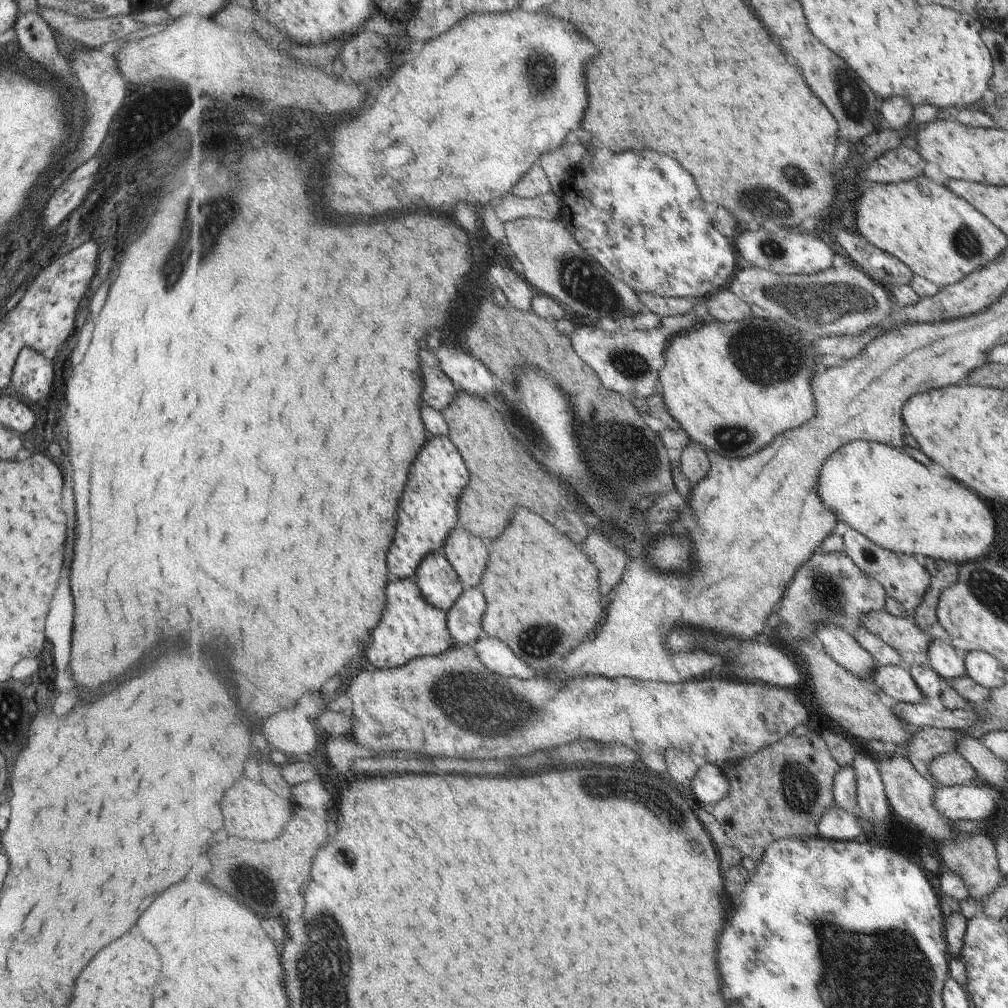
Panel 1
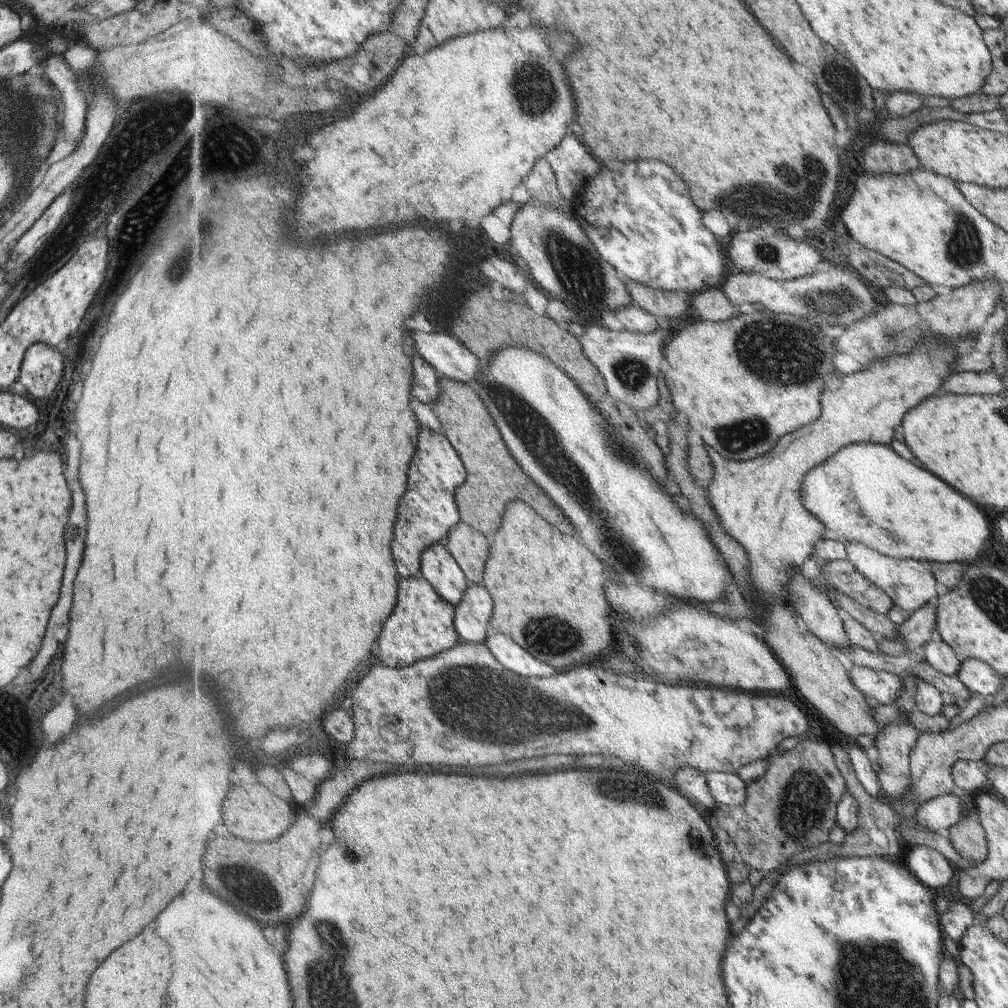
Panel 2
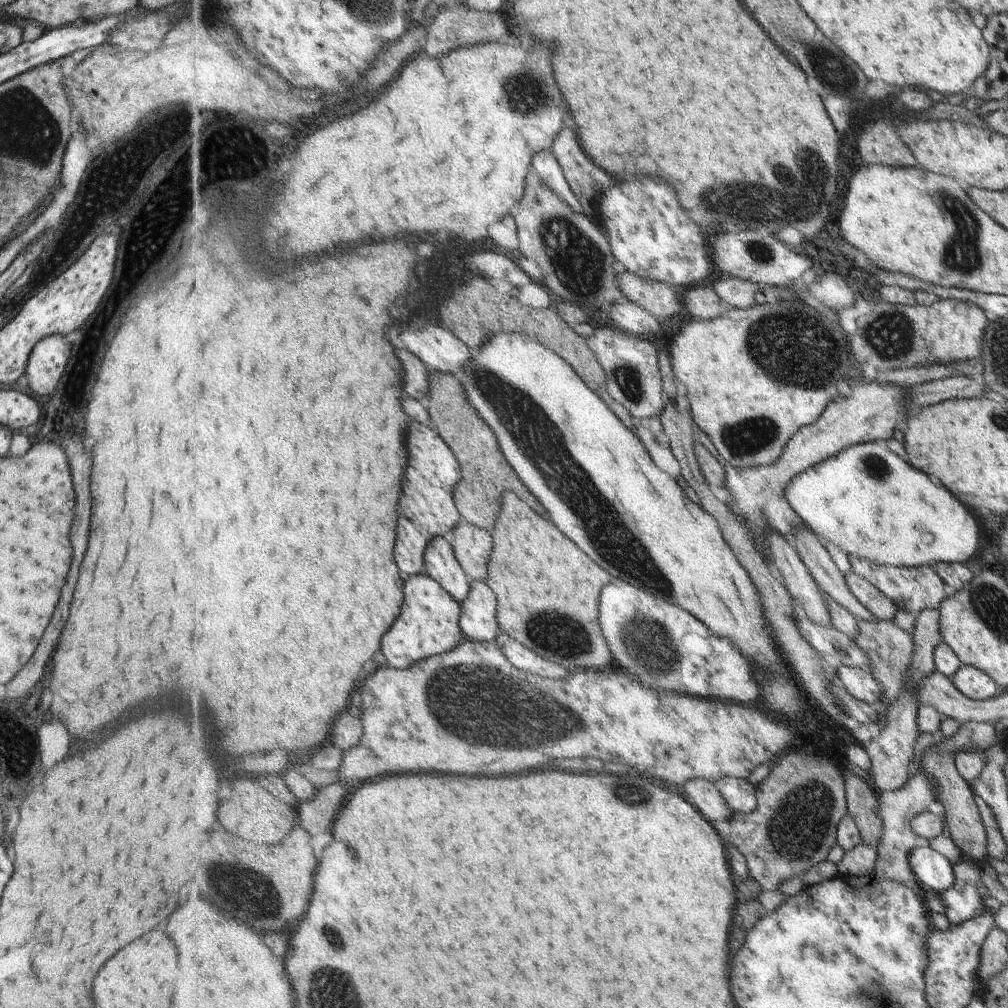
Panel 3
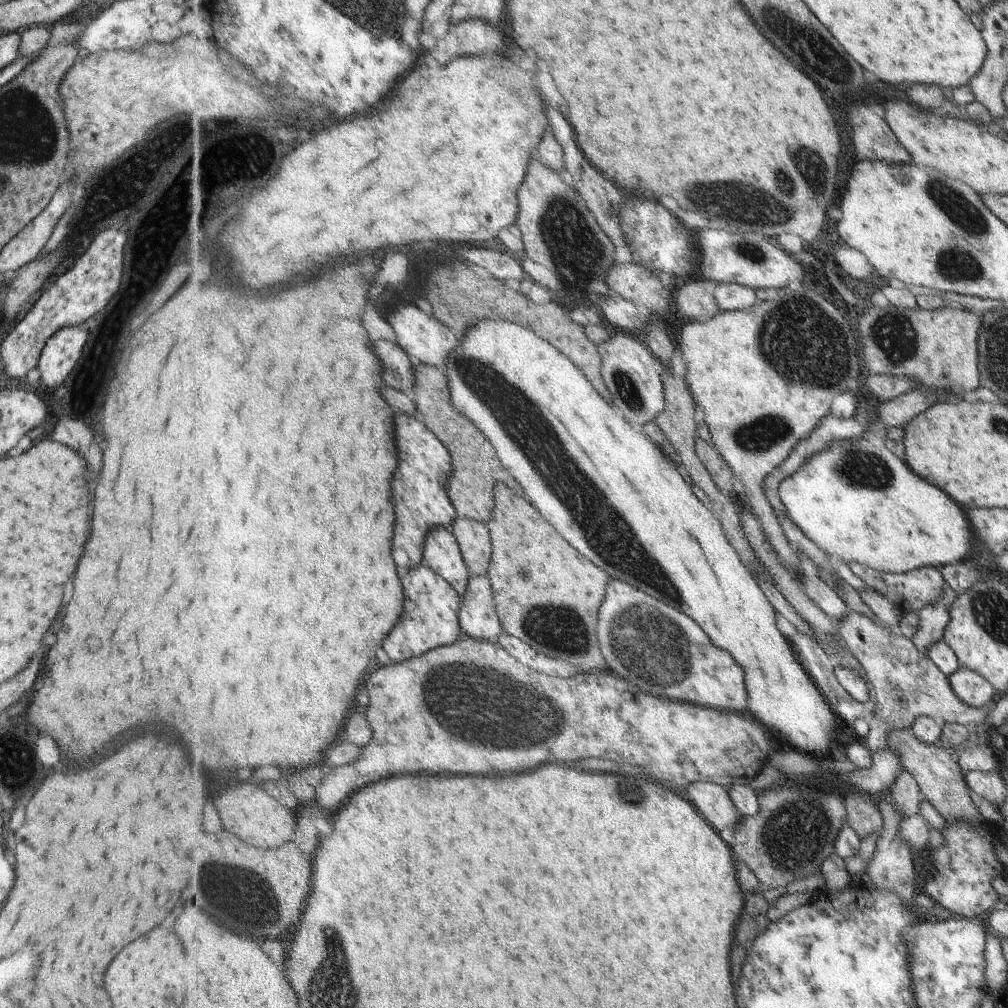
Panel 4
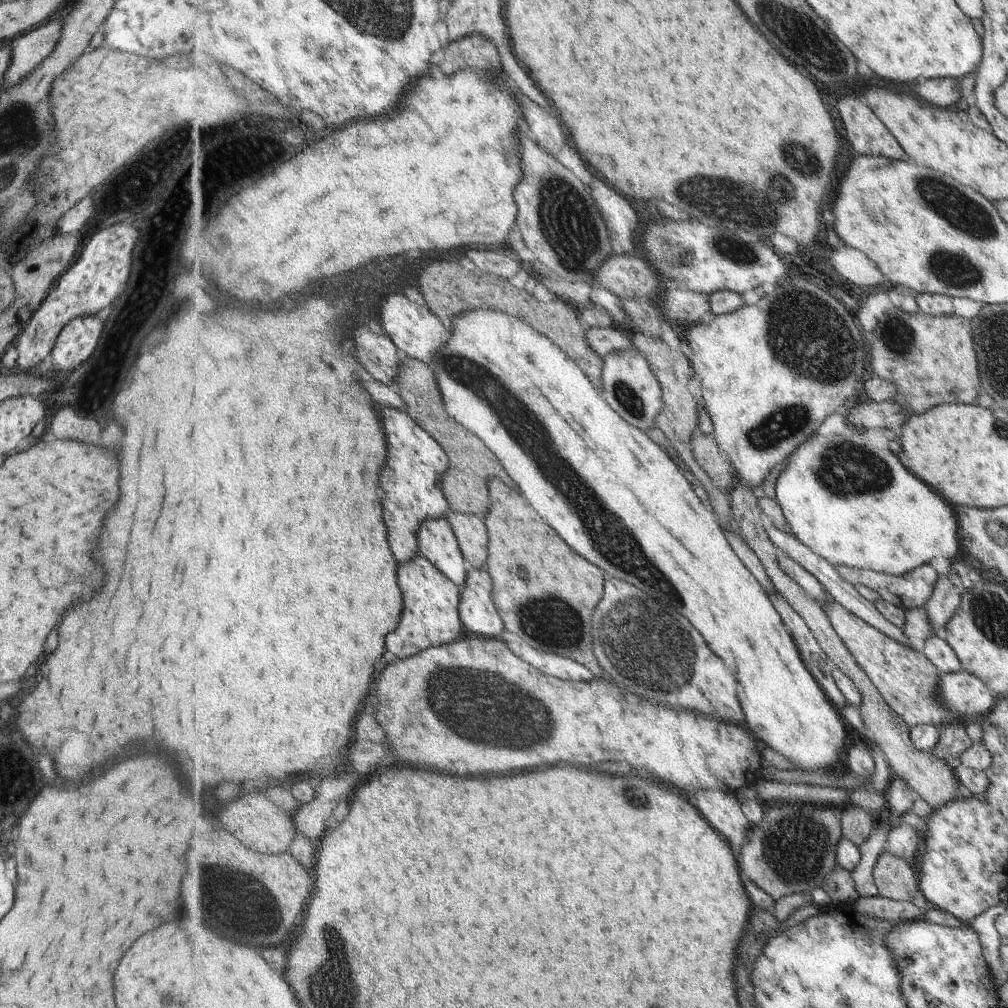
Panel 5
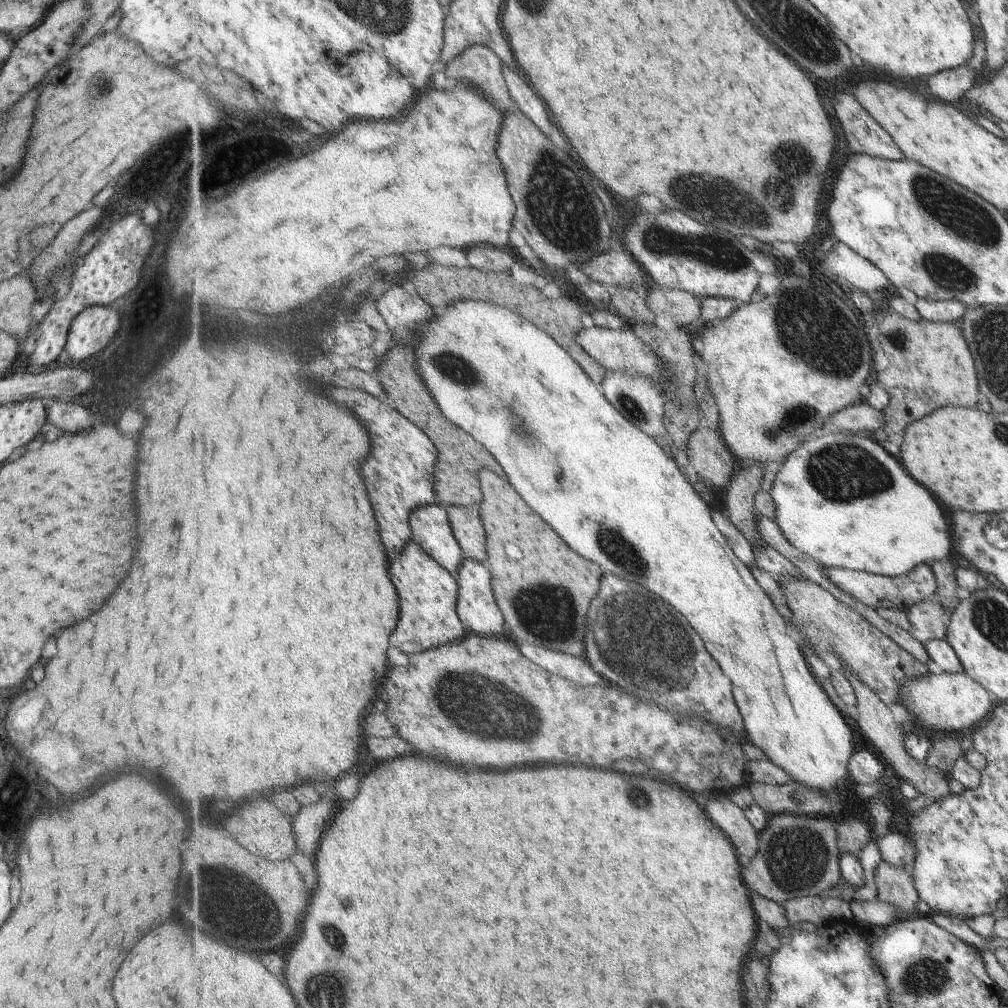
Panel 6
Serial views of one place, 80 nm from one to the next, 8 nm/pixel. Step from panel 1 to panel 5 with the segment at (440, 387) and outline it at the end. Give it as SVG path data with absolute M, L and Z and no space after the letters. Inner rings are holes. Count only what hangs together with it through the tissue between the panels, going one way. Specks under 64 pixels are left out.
M357 328L355 330L355 356L357 360L379 380L393 382L393 374L400 368L402 353L392 338L385 334L377 334L373 330Z

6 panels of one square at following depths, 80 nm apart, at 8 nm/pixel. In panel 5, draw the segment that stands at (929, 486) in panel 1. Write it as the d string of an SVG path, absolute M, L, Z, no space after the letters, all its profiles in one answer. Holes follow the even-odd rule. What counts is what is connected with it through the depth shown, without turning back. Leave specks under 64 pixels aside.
M855 429L855 432L852 433L844 433L844 434L835 434L834 432L828 436L817 435L813 437L810 441L803 443L798 449L795 449L791 454L790 458L787 460L787 466L785 469L781 471L779 478L777 479L777 484L775 488L776 499L779 501L779 504L783 508L783 512L785 518L787 519L788 525L792 530L792 534L797 537L799 542L802 542L805 546L808 546L816 555L822 556L827 562L830 562L834 567L838 568L841 566L855 567L856 569L869 569L878 573L883 573L885 575L906 575L908 572L914 570L914 568L921 567L922 565L927 565L927 562L931 562L933 558L943 558L943 565L945 565L945 558L951 558L951 556L955 556L957 554L957 520L955 520L955 516L953 516L953 512L951 512L951 508L949 508L949 504L945 504L943 502L943 498L939 496L939 494L935 494L933 490L929 490L925 484L921 484L915 476L911 476L899 462L897 462L897 458L887 450L887 440L885 440L885 436L881 434L882 429ZM841 458L845 458L845 472L847 472L847 480L843 482L843 480L839 480L837 476L835 476L835 468L839 466L839 460Z

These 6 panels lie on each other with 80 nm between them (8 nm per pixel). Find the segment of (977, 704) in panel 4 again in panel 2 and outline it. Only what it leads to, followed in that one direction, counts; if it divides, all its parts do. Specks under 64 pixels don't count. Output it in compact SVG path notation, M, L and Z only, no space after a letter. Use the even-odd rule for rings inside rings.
M967 659L960 663L955 676L973 696L987 697L987 694L993 694L1000 688L1001 684L1001 677L993 666L977 659Z

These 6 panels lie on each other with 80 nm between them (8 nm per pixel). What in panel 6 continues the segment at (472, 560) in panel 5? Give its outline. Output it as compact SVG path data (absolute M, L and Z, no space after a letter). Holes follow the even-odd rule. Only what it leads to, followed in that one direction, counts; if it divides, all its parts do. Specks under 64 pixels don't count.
M451 505L446 509L465 558L486 564L488 557L486 528L483 528L477 508L471 508L469 505Z

